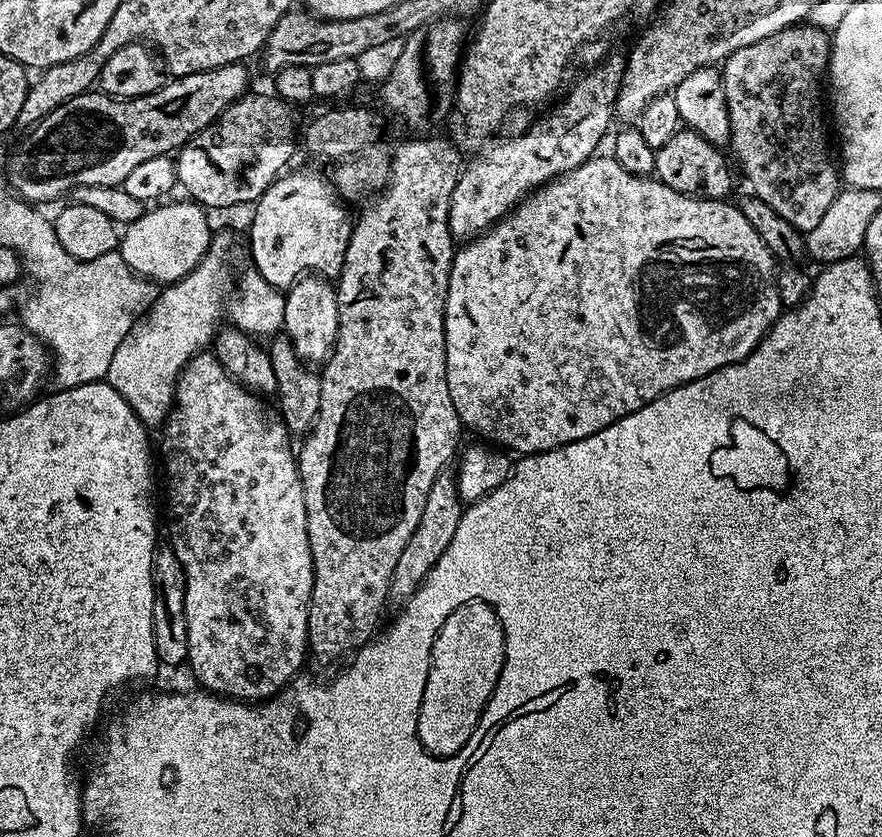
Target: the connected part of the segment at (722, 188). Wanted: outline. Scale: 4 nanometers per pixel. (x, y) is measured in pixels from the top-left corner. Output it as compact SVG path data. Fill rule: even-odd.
M679 130L664 146L655 149L655 179L670 186L670 190L678 190L678 194L699 200L727 201L733 195L732 172L720 152L723 151L717 145L706 142L706 138L702 138L697 132Z

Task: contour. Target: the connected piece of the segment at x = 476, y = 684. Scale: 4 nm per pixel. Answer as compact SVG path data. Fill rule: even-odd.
M483 602L461 603L444 619L444 625L436 634L436 640L430 646L428 677L422 694L420 712L416 716L416 737L420 745L431 756L455 756L472 739L472 731L478 727L480 716L488 707L488 699L500 681L500 672L504 668L504 630L497 609Z

